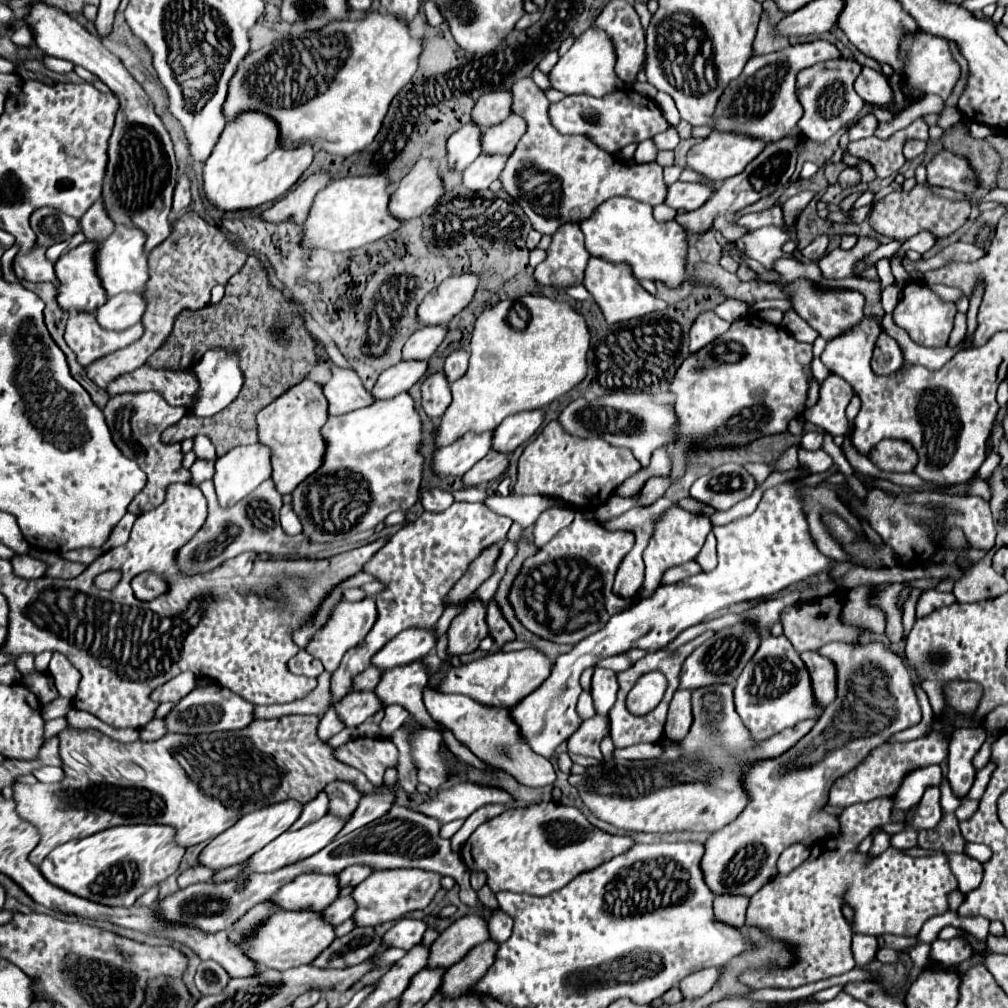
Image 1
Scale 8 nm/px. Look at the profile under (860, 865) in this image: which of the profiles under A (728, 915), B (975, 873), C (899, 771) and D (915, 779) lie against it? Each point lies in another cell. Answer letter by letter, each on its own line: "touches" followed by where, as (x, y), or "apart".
A: touches (746, 910)
B: touches (952, 871)
C: touches (868, 801)
D: touches (897, 809)

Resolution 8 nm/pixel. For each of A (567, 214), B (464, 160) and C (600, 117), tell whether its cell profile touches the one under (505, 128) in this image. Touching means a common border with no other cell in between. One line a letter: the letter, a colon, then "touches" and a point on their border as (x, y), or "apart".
A: touches (523, 134)
B: touches (481, 141)
C: apart

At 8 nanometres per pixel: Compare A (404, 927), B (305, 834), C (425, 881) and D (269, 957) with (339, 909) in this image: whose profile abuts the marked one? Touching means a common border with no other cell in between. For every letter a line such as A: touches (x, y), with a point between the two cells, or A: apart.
A: apart
B: apart
C: touches (356, 905)
D: touches (326, 919)

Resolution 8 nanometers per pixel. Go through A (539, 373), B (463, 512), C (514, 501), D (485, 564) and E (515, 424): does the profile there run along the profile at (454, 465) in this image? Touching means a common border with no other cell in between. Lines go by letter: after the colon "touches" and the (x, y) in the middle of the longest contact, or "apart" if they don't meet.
A: touches (466, 433)
B: apart
C: apart
D: apart
E: touches (491, 440)

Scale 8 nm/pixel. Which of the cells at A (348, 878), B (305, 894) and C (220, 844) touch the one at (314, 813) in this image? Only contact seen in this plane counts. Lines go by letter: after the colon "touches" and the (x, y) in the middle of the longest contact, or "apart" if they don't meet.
A: apart
B: apart
C: touches (297, 818)

